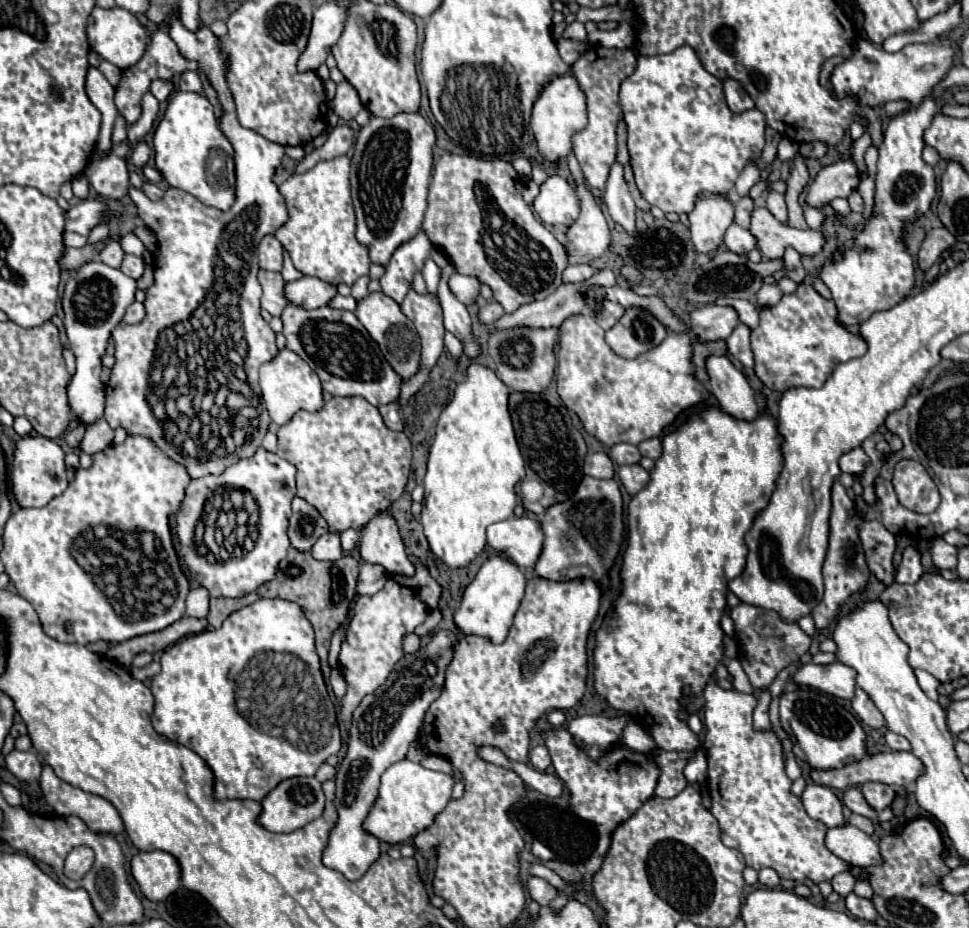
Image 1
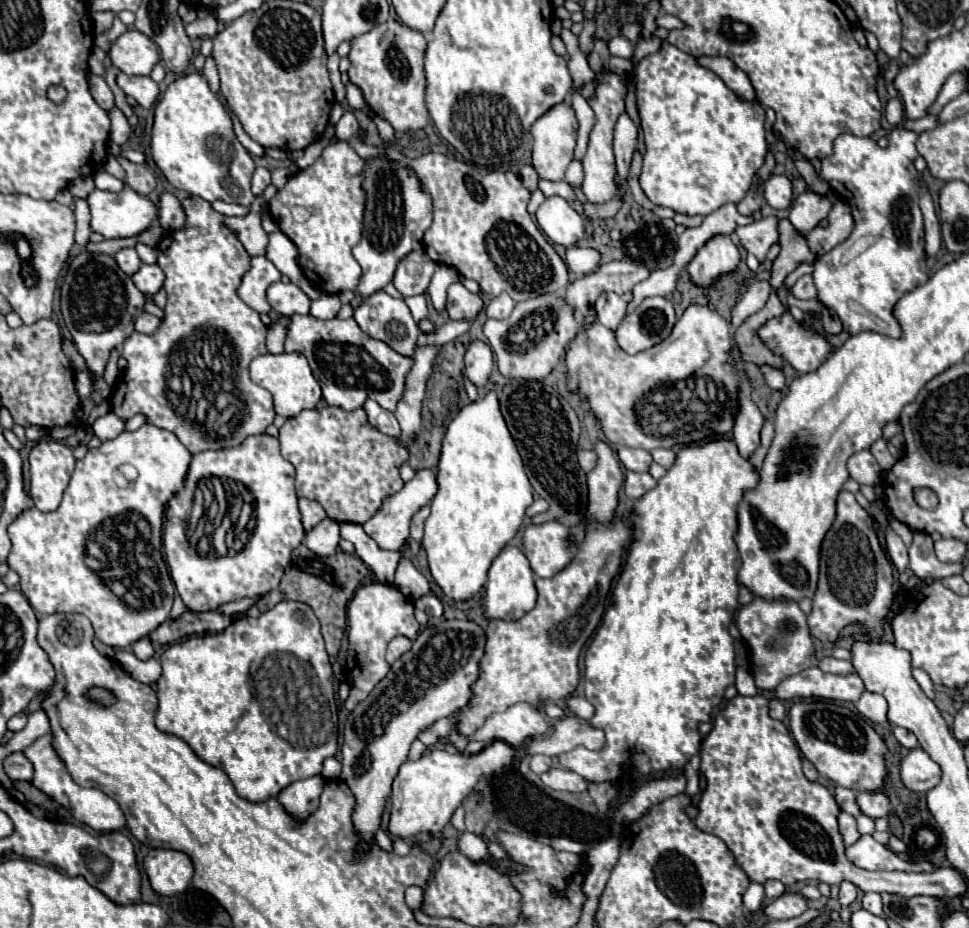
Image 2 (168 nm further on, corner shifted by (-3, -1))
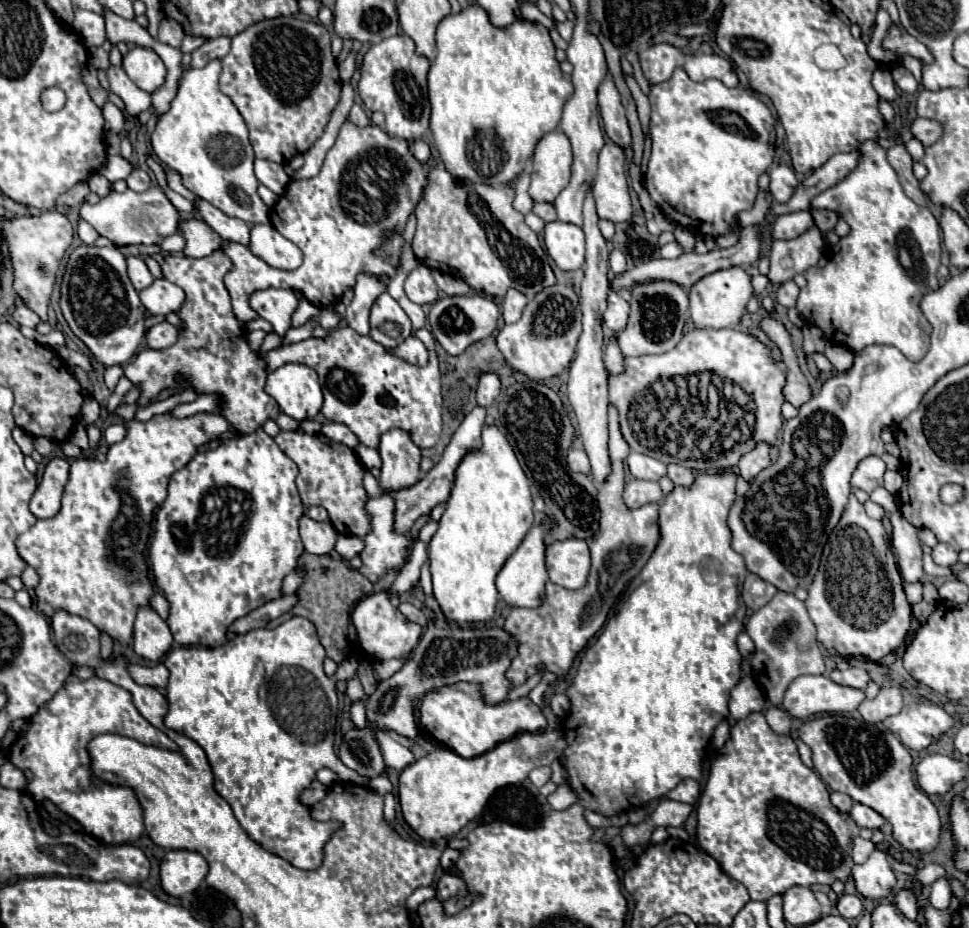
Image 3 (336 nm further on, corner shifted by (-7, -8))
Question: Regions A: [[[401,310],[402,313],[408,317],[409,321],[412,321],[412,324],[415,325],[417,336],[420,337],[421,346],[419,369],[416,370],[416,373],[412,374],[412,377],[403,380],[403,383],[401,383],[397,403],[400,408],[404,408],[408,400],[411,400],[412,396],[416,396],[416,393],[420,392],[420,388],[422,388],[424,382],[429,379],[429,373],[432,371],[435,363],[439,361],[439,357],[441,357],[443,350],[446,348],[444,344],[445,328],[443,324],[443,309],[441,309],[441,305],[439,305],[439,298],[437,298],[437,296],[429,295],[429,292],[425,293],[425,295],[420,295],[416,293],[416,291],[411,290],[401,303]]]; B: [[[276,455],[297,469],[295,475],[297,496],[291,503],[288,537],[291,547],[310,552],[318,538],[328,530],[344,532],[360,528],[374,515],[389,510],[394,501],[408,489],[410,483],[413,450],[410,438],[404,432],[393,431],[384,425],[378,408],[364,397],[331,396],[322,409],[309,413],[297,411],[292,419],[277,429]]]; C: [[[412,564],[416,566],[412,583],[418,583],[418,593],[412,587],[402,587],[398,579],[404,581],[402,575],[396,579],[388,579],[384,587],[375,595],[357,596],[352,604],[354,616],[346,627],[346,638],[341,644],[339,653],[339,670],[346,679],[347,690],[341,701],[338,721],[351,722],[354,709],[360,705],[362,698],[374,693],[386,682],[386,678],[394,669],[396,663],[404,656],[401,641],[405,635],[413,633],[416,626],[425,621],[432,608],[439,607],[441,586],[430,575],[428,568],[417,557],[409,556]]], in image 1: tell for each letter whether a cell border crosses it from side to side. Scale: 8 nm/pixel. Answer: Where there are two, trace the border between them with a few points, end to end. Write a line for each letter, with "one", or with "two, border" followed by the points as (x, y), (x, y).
A: one
B: two, border (297, 496), (309, 502), (319, 512), (329, 529)
C: one

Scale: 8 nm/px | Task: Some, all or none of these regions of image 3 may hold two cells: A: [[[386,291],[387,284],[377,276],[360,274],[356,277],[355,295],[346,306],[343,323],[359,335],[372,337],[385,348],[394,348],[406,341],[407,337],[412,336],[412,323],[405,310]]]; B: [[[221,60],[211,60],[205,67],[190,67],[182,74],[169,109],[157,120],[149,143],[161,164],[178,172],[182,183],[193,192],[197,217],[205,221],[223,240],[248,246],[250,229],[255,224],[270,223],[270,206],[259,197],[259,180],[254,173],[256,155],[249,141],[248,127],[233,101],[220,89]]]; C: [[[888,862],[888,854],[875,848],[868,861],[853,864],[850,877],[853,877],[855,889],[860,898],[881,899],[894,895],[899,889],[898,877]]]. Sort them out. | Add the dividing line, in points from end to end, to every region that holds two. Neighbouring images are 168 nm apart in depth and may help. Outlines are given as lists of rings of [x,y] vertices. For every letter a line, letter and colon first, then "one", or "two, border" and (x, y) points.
A: two, border (385, 292), (370, 306), (369, 335)
B: two, border (196, 196), (208, 200), (227, 215), (244, 220), (250, 226)
C: one

